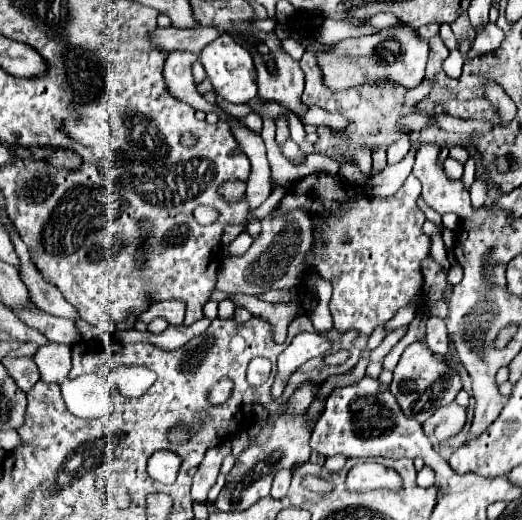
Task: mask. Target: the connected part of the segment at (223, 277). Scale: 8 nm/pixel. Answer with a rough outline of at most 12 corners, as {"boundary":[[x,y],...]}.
{"boundary":[[302,209],[270,213],[240,257],[224,259],[216,289],[290,289],[312,247]]}

